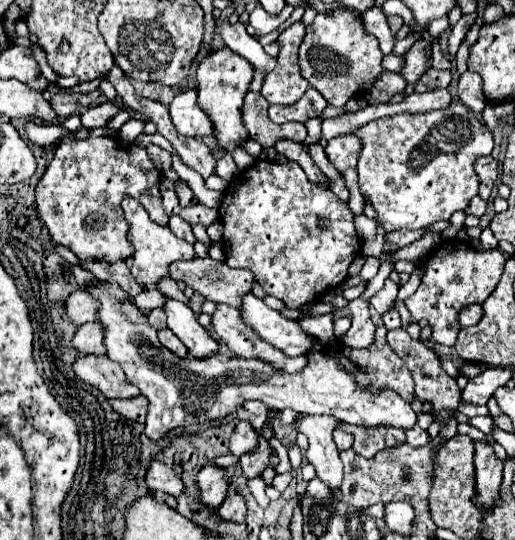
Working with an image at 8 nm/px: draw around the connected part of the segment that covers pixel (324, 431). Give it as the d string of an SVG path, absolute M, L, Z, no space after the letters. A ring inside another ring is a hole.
M298 415L294 421L294 427L310 439L306 459L316 467L318 477L332 487L342 483L342 461L332 439L332 431L339 422L330 415Z

